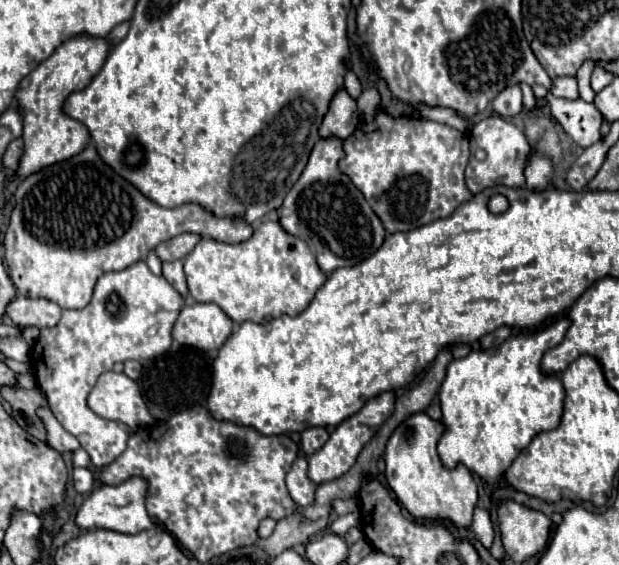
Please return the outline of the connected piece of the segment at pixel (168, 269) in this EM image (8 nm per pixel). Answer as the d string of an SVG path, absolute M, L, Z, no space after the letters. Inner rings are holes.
M165 261L163 263L163 275L165 279L183 295L187 295L187 283L185 283L185 271L183 271L183 261Z

